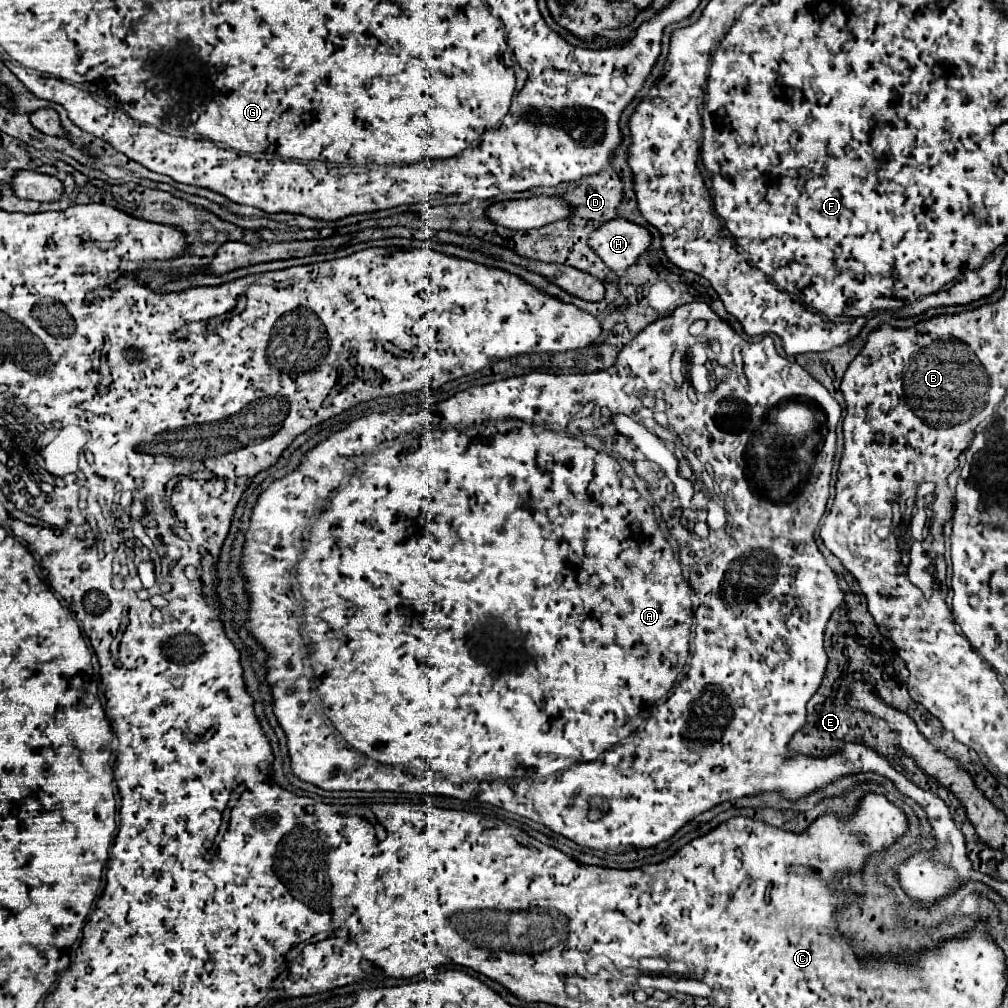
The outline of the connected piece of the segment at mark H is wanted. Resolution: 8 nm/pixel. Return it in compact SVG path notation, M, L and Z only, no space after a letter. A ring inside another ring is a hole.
M617 217L601 225L601 229L589 237L589 245L597 249L597 255L609 269L623 273L637 263L641 253L649 249L651 233L643 225Z

